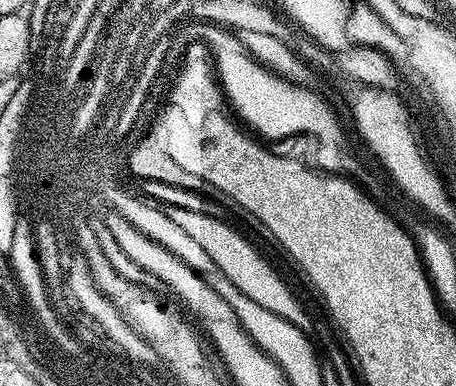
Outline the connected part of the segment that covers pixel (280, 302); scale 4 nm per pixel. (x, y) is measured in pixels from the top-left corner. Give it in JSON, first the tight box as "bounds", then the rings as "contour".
{"bounds":[160,200,313,328],"contour":[[[162,200],[160,209],[167,219],[173,220],[187,235],[192,235],[195,240],[207,250],[207,255],[219,263],[219,268],[227,274],[227,279],[238,287],[243,294],[250,296],[255,303],[264,307],[272,314],[286,316],[291,323],[298,324],[300,328],[311,327],[313,321],[309,313],[301,305],[300,301],[294,297],[288,285],[282,277],[273,269],[268,259],[244,237],[237,229],[232,229],[225,221],[220,221],[217,217],[208,217],[205,213],[200,213],[197,209],[187,209],[181,205],[172,205],[171,202]]]}

